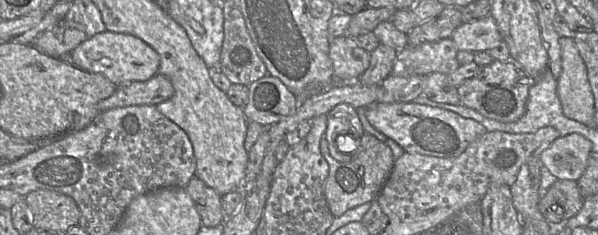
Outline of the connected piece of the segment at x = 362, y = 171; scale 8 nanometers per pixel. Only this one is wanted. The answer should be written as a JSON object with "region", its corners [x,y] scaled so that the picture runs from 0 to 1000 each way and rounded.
{"region":[[[614,562],[604,587],[604,617],[594,668],[582,694],[567,689],[554,664],[548,604],[542,579],[535,600],[535,643],[550,698],[542,830],[560,928],[569,923],[589,885],[627,851],[649,762],[661,689],[652,626]]]}

